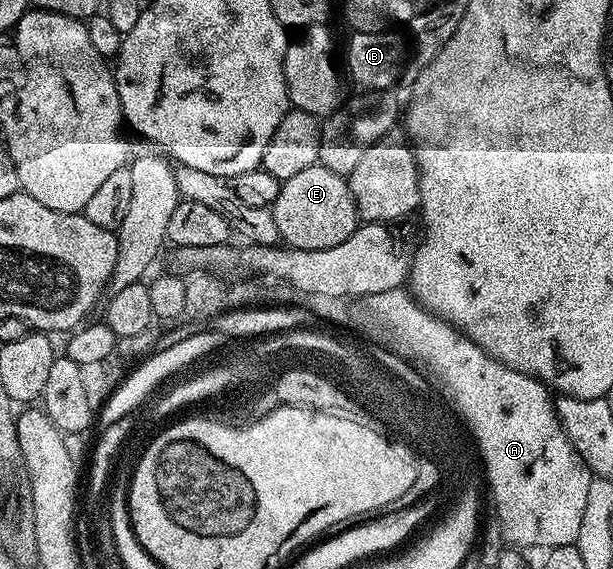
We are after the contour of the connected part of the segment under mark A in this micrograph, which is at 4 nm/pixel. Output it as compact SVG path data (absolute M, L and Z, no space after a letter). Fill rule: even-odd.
M406 287L368 296L365 304L371 311L372 318L380 320L384 330L395 335L397 343L404 344L413 355L419 356L439 370L451 392L457 390L462 393L459 400L463 402L465 408L468 408L467 414L476 424L475 432L482 437L483 452L486 455L481 459L481 466L487 471L501 528L507 540L505 542L518 548L529 546L543 548L542 550L575 544L593 476L586 462L575 452L571 440L563 429L556 412L552 389L543 381L513 370L499 360L495 361L495 372L487 372L487 364L491 364L494 358L486 352L483 360L479 360L475 352L479 352L481 346L472 344L464 332L445 322L440 316L434 316L432 312L427 311ZM454 348L464 348L465 351L455 354Z

